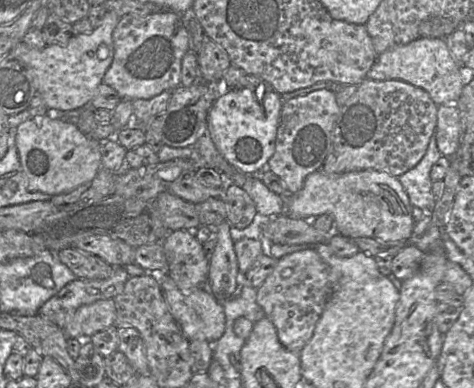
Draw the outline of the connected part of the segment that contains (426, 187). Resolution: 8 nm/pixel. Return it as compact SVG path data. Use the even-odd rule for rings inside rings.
M434 133L420 162L398 177L411 205L420 208L424 213L432 213L436 204L432 193L433 181L430 178L430 171L441 156Z

